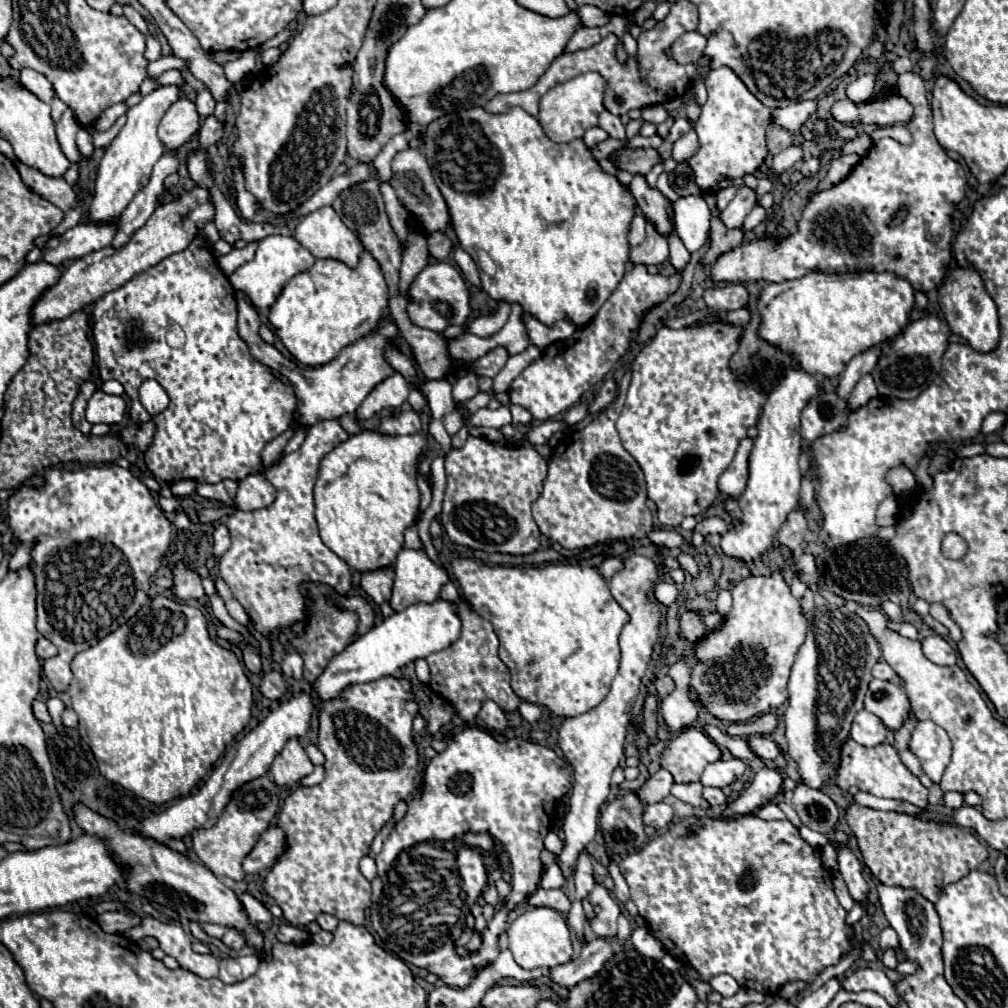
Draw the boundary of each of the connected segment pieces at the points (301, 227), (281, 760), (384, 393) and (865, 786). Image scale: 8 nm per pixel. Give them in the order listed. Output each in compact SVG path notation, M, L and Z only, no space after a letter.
M322 207L298 221L292 235L316 259L338 259L350 267L358 265L362 243L342 225L332 207Z
M296 739L286 741L284 749L276 755L274 763L270 765L274 783L284 789L290 789L292 785L296 785L302 777L306 777L312 771L314 771L314 765L310 763L304 747Z
M396 373L372 389L372 393L356 409L354 417L372 419L374 413L378 413L382 409L400 407L408 399L408 393L410 393L410 383L400 373Z
M846 739L846 743L842 745L842 751L840 751L840 765L838 765L838 771L832 779L832 783L836 787L840 787L842 791L848 791L850 787L858 787L860 791L872 793L876 797L902 799L902 801L908 801L908 803L918 805L922 809L928 805L928 789L902 763L898 751L888 743L880 743L880 745L874 745L874 747L864 747L860 743L856 743L854 739Z

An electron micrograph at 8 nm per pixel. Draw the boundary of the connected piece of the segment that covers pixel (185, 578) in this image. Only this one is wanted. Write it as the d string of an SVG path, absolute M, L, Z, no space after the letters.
M178 561L172 569L172 593L178 601L204 597L200 575L192 571L184 561Z

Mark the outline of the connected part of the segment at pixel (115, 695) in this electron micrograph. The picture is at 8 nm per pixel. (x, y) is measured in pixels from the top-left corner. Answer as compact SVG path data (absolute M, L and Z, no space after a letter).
M162 595L154 597L130 621L126 621L114 633L100 639L94 647L78 653L72 659L72 673L74 673L74 679L70 683L70 689L64 691L64 693L58 693L58 697L70 709L74 709L78 713L80 737L90 745L90 749L92 749L92 753L98 761L98 769L100 769L102 777L106 777L112 783L120 783L124 789L128 789L128 791L136 793L138 797L144 797L144 799L148 799L150 803L156 803L156 805L170 803L172 799L186 797L198 785L198 781L206 779L206 775L212 771L214 763L226 751L226 745L248 725L248 721L251 719L252 684L248 680L242 661L236 657L234 651L224 649L216 641L210 639L208 621L198 607L190 607L186 603L178 603L178 601L162 597Z

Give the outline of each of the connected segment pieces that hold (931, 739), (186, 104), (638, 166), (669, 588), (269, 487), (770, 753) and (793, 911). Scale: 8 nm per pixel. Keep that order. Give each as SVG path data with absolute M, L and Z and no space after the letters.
M920 721L912 731L908 749L920 759L922 771L932 779L932 783L938 783L950 763L952 745L948 733L932 721Z
M180 97L162 117L158 125L158 139L168 151L180 149L198 131L200 117L190 99Z
M620 149L616 151L612 157L612 163L624 171L630 171L632 175L634 173L650 173L650 169L662 161L660 153L656 149Z
M660 581L660 583L658 583L658 601L660 601L662 605L674 603L676 597L678 597L678 589L676 589L674 583L666 583L666 581Z
M254 473L240 481L240 487L236 493L238 509L254 511L272 503L274 503L274 485L262 473Z
M750 737L748 743L750 743L750 747L756 751L756 755L758 755L760 759L764 759L764 761L776 759L776 757L780 755L778 743L772 741L772 739L768 739L768 737Z
M696 815L680 817L678 821L674 821L670 825L670 829L666 833L652 839L642 851L636 851L636 853L630 853L630 855L622 857L620 871L630 885L630 899L636 903L638 913L646 919L654 937L664 943L668 953L682 959L684 963L690 963L700 973L702 981L708 981L710 977L720 975L720 973L728 973L738 981L740 987L748 987L748 989L754 989L754 991L760 991L760 993L764 993L764 989L766 989L766 993L778 993L778 989L782 985L786 985L788 981L794 981L794 977L798 977L800 981L806 981L806 983L814 981L814 977L822 969L826 969L828 965L836 965L840 961L840 957L850 949L852 927L848 927L846 921L844 921L846 911L834 895L832 877L822 867L820 851L812 849L800 837L798 829L786 819L782 819L782 821L762 821L754 815L746 815L746 817L730 819L730 821L712 819L712 817L696 817Z

